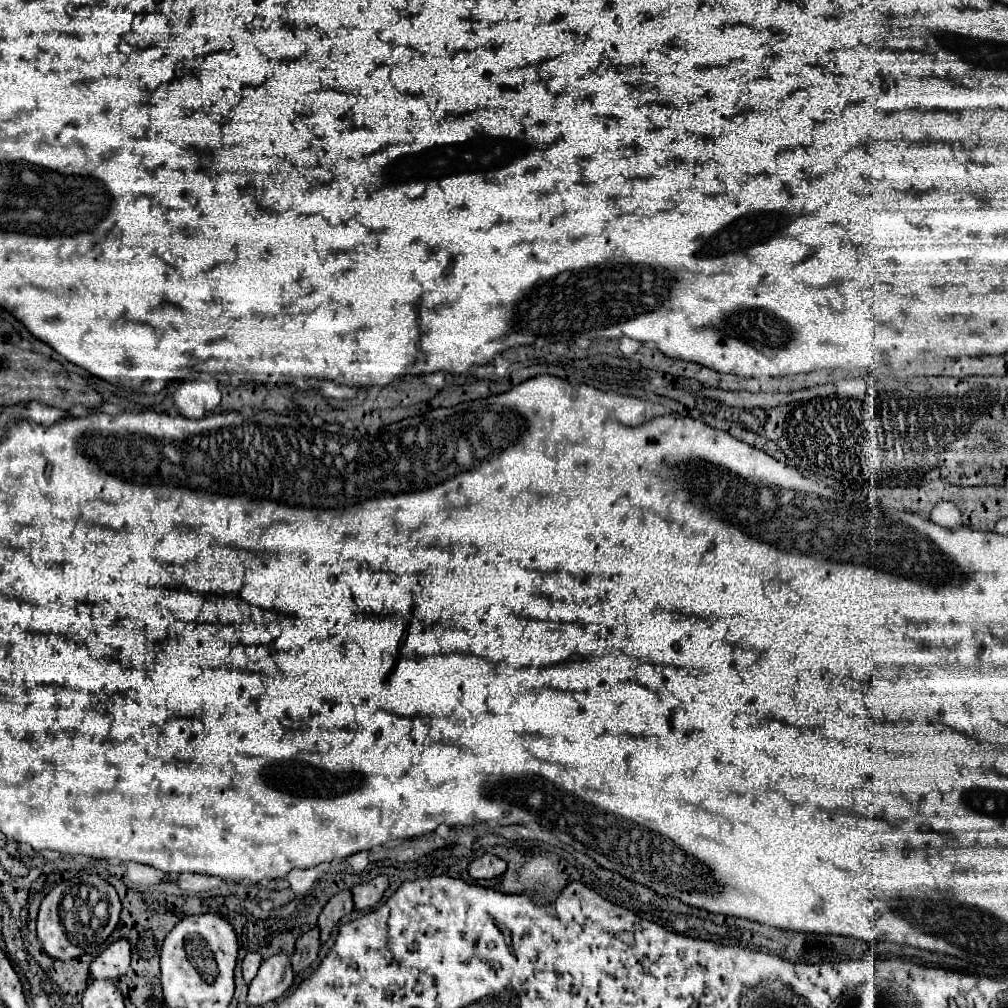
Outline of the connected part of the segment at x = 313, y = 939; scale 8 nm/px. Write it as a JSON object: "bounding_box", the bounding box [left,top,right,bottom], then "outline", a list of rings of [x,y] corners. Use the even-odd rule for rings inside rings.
{"bounding_box":[291,928,321,974],"outline":[[[311,928],[297,940],[295,952],[291,956],[291,966],[293,966],[295,974],[301,974],[303,970],[307,970],[311,966],[311,962],[317,960],[319,946],[321,946],[319,944],[319,928]]]}

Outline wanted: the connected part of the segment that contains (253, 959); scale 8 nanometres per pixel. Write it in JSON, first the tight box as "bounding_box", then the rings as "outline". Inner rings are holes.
{"bounding_box":[243,952,261,984],"outline":[[[249,952],[249,954],[243,958],[243,978],[245,978],[247,984],[255,978],[259,966],[261,966],[261,956],[259,956],[257,952]]]}

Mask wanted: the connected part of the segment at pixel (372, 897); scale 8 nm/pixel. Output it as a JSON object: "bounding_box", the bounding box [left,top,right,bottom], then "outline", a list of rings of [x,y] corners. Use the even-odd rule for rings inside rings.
{"bounding_box":[351,874,387,910],"outline":[[[383,874],[377,876],[377,878],[373,878],[367,884],[353,886],[351,892],[353,892],[355,910],[363,910],[363,908],[375,906],[381,900],[381,896],[383,896],[385,890],[387,890],[387,876],[383,876]]]}

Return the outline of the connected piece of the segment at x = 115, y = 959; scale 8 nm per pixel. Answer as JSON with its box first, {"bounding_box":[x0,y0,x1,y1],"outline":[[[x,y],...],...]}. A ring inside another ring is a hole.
{"bounding_box":[91,938,131,980],"outline":[[[125,938],[113,942],[103,954],[91,962],[91,978],[95,980],[117,980],[129,968],[131,946]]]}

